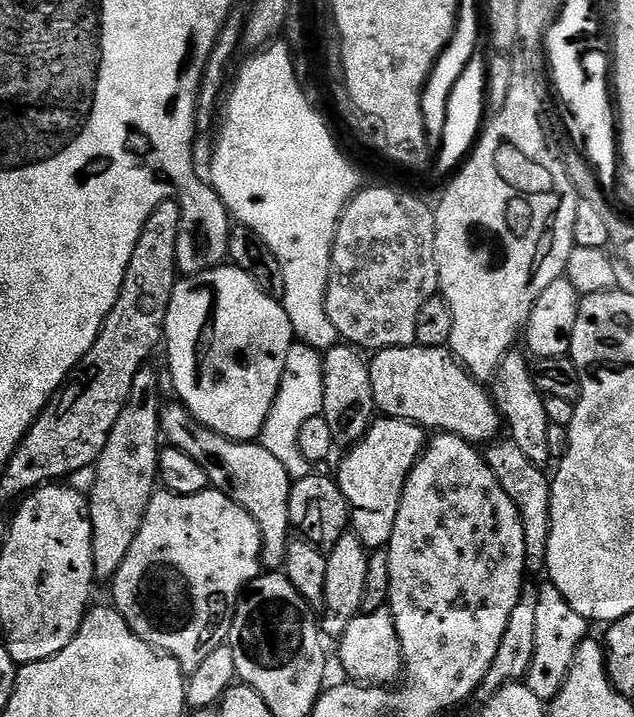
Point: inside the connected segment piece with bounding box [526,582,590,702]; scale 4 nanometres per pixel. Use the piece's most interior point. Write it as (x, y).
(560, 629)

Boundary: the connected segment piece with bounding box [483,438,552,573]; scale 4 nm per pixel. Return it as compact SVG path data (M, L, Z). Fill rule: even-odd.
M500 438L487 445L483 453L484 461L494 470L494 478L498 478L498 486L510 494L510 502L518 510L522 518L522 530L526 542L526 568L529 573L536 572L548 563L548 539L552 529L552 481L545 469L539 464L530 462L521 448L514 446L510 438Z

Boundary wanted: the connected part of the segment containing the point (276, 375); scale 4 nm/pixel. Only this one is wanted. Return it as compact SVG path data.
M221 266L218 268L208 268L204 272L198 273L196 276L184 276L177 279L174 286L174 294L170 298L170 310L166 314L166 326L164 327L163 343L168 344L168 365L167 371L171 373L171 387L177 392L179 403L187 408L188 413L198 421L202 426L206 426L210 430L218 434L230 438L231 440L247 440L255 441L261 435L267 416L274 406L276 395L279 392L279 384L282 382L283 371L286 370L287 355L294 343L292 335L292 327L290 326L290 318L288 317L288 309L266 290L262 290L262 286L258 286L258 282L254 282L254 278L250 278L250 274L246 274L246 270L235 266Z

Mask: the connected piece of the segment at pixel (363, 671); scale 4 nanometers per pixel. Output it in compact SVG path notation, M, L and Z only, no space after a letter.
M387 607L373 612L361 612L346 626L338 638L340 664L349 681L361 686L392 686L401 679L404 670L404 655L394 626L394 618Z

